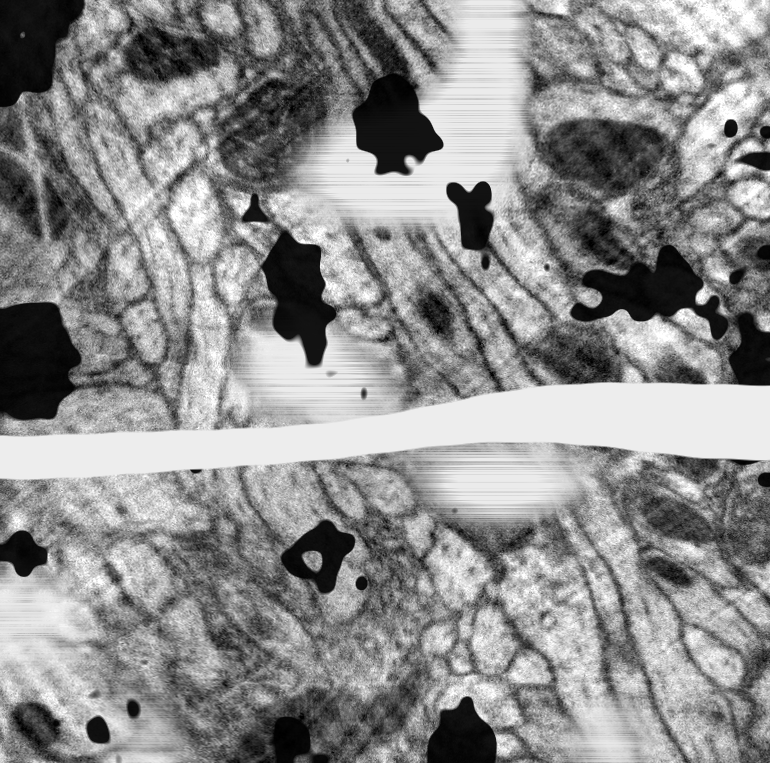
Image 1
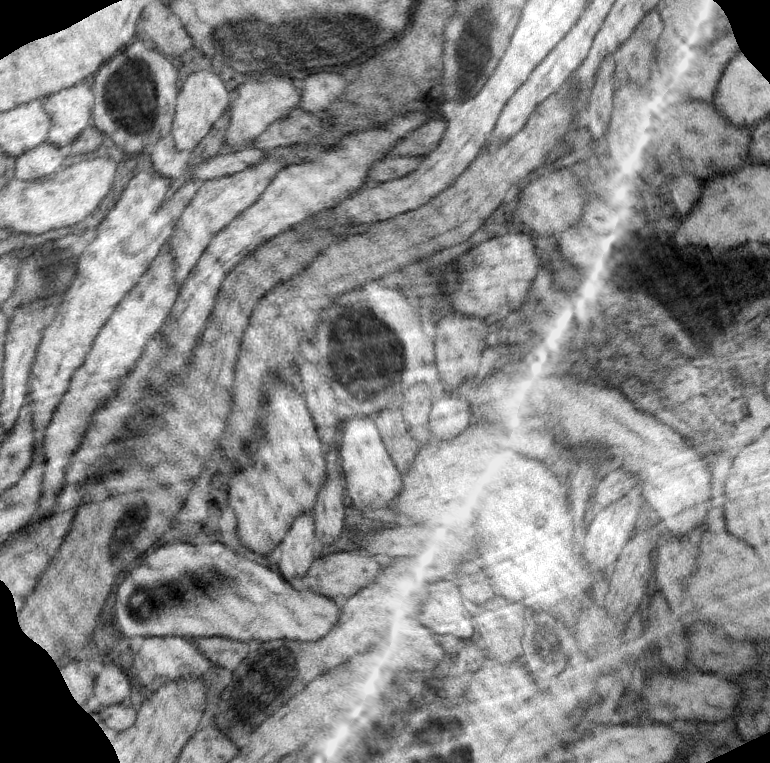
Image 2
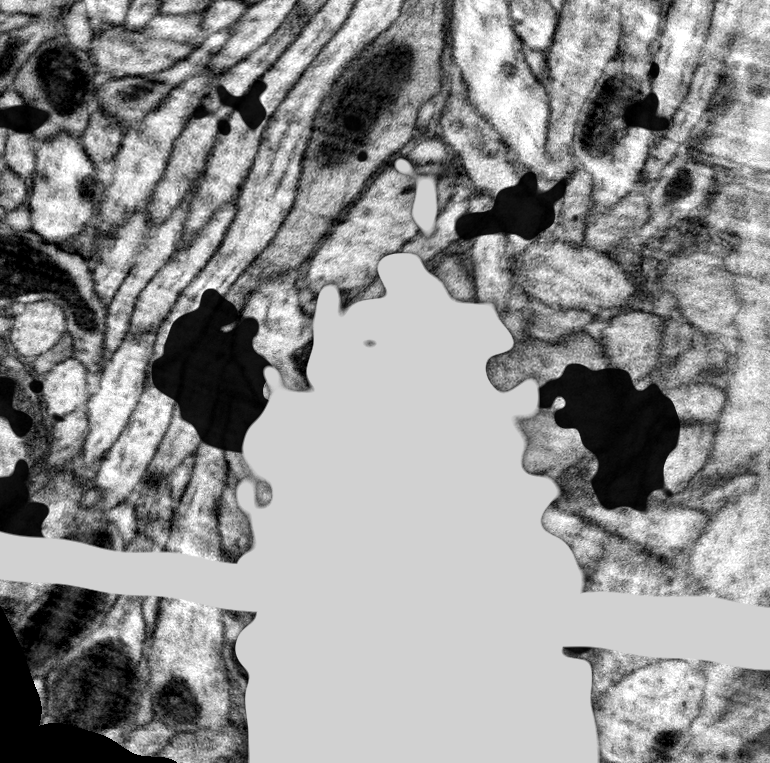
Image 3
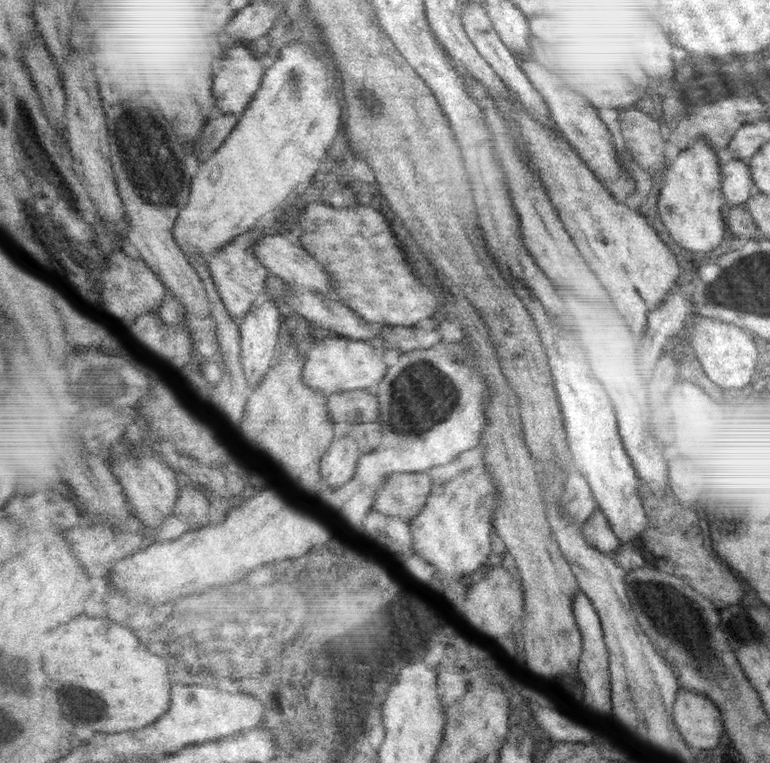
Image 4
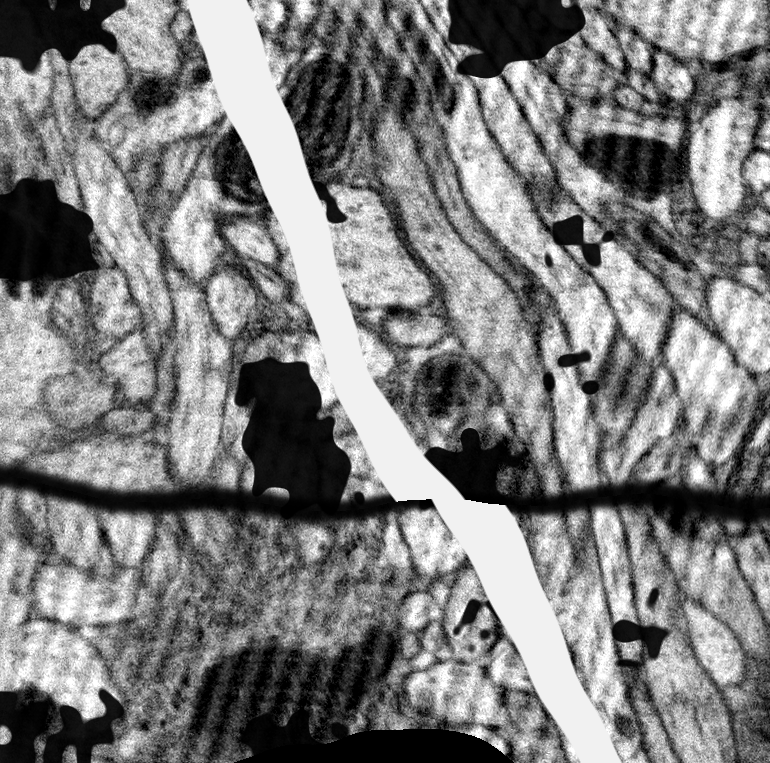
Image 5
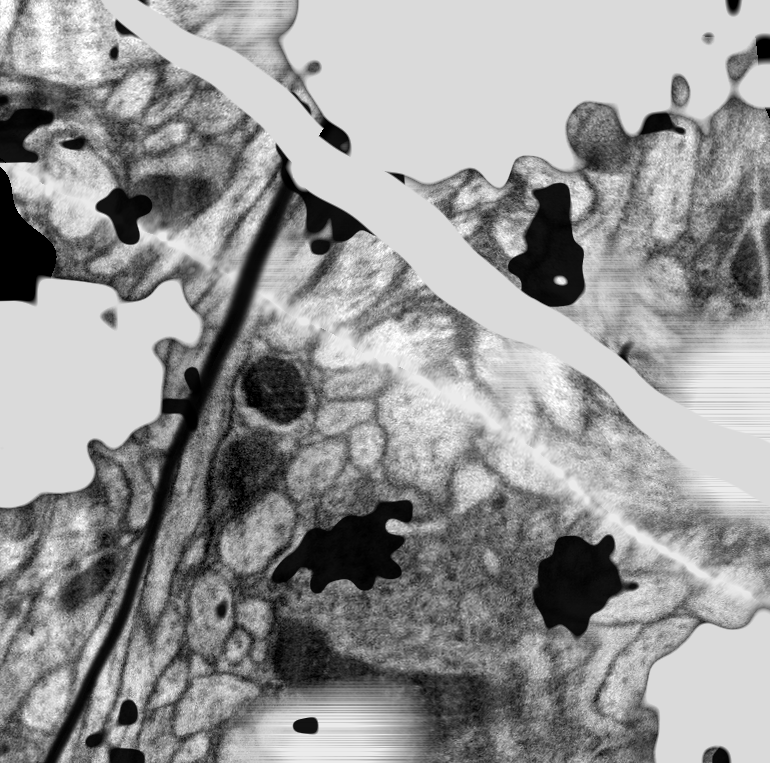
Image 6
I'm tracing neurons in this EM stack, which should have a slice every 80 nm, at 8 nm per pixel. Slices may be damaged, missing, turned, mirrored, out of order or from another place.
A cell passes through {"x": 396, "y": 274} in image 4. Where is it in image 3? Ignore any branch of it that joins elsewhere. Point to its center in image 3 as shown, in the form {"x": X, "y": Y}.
{"x": 395, "y": 206}

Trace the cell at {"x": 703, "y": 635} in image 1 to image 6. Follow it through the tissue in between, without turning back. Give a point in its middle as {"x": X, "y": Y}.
{"x": 43, "y": 709}

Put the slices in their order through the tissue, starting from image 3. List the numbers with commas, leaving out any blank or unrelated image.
3, 4, 2, 6, 5, 1

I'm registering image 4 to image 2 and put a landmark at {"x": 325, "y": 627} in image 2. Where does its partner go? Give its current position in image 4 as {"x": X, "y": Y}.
{"x": 179, "y": 244}

